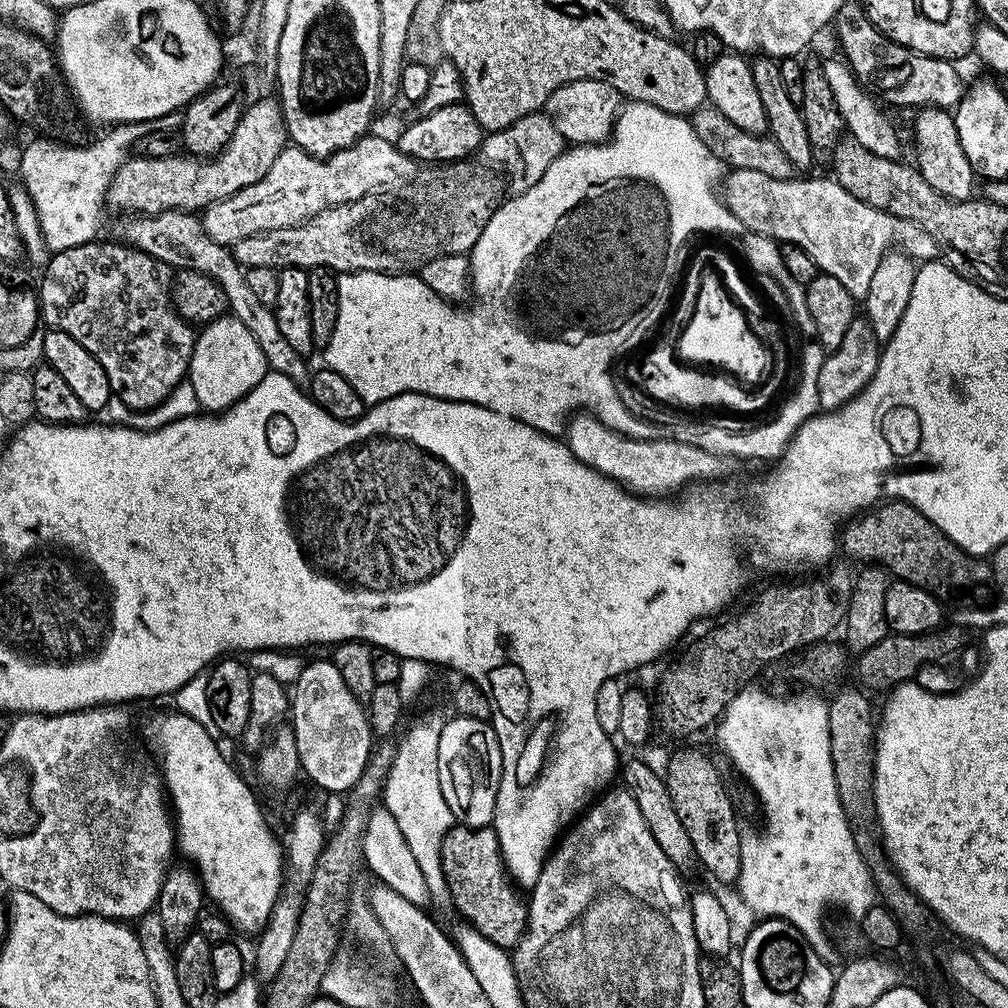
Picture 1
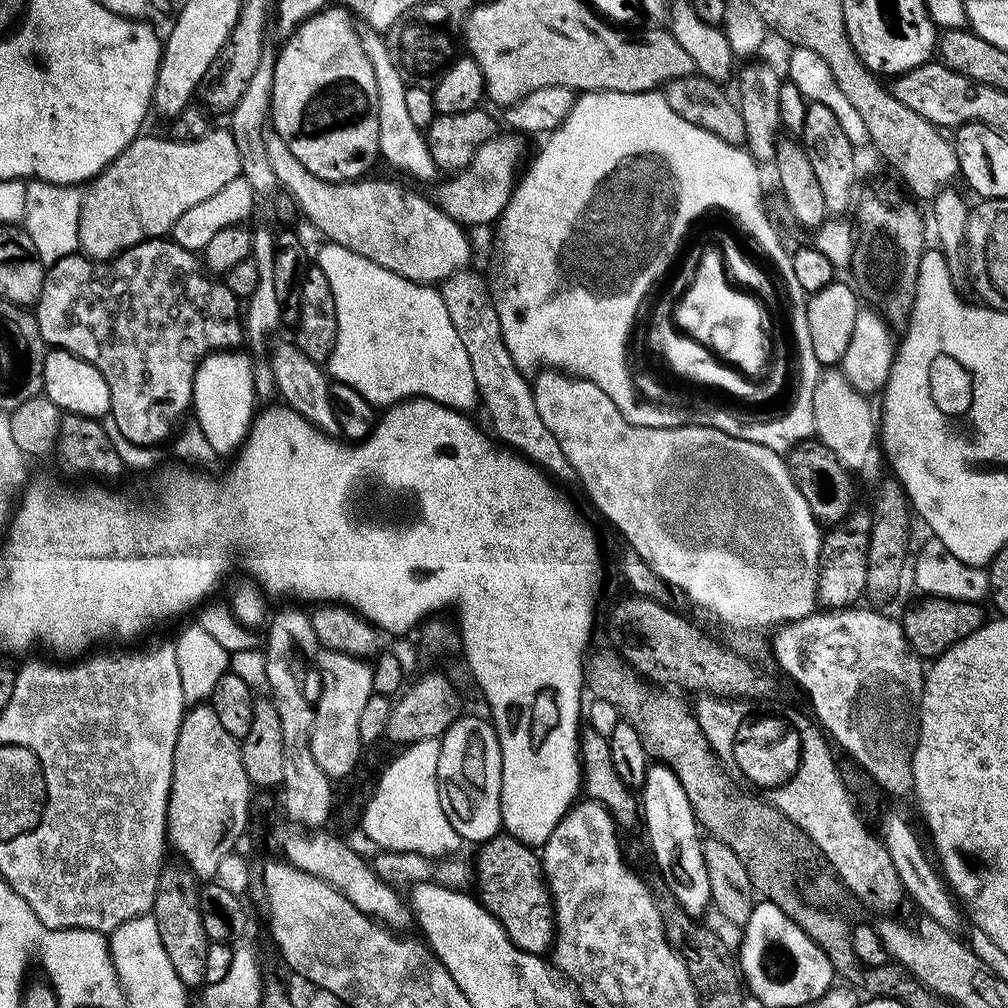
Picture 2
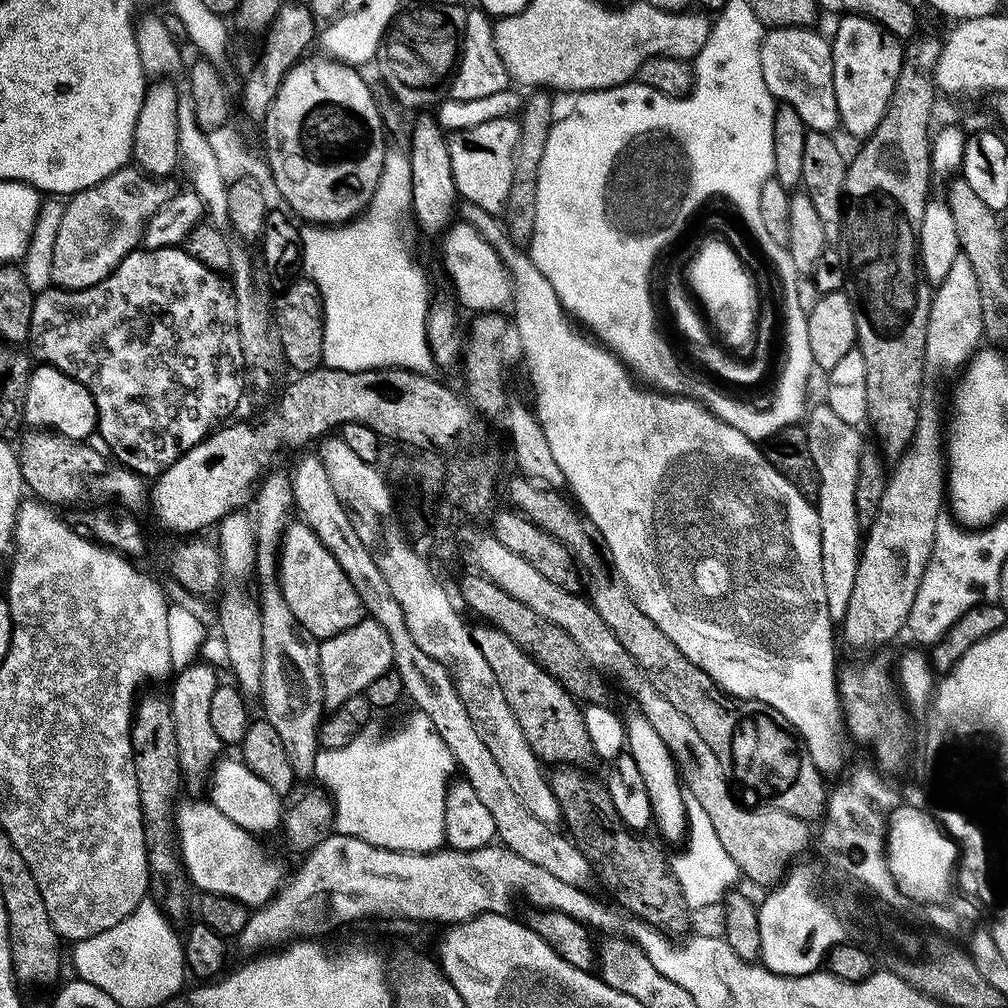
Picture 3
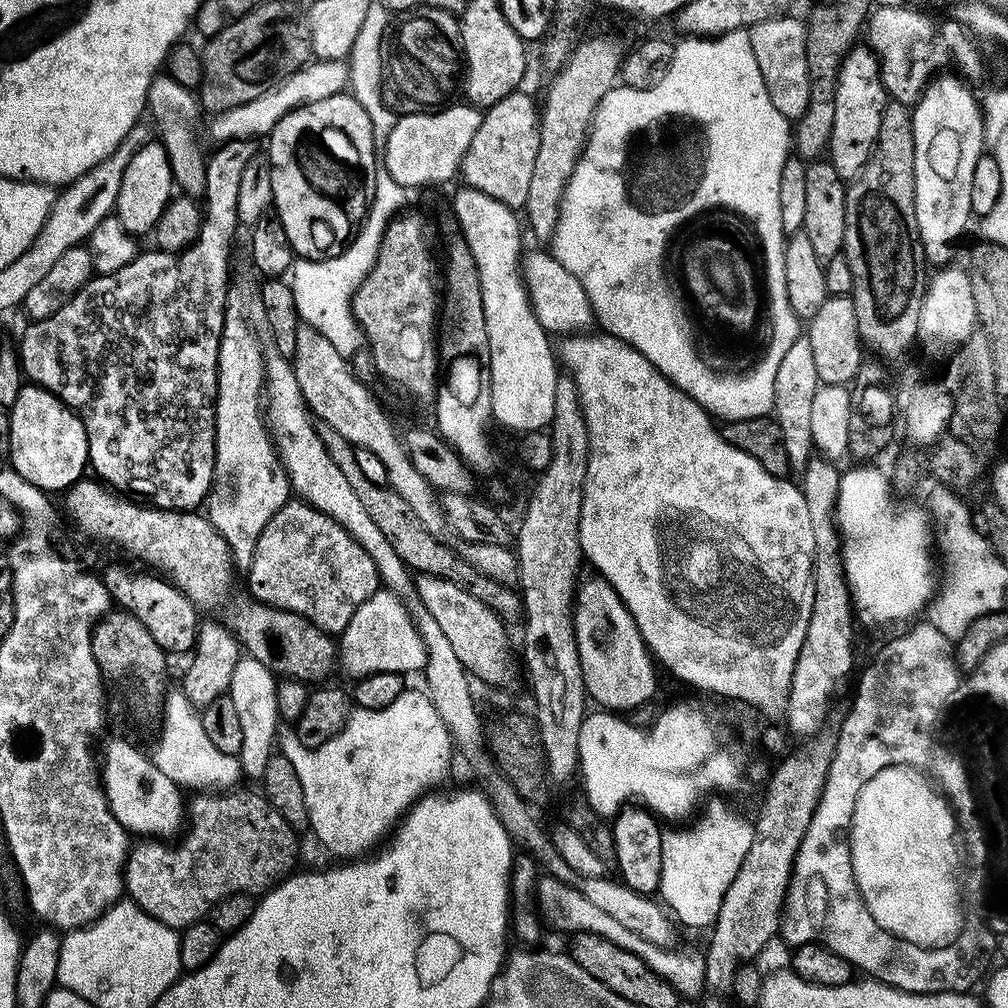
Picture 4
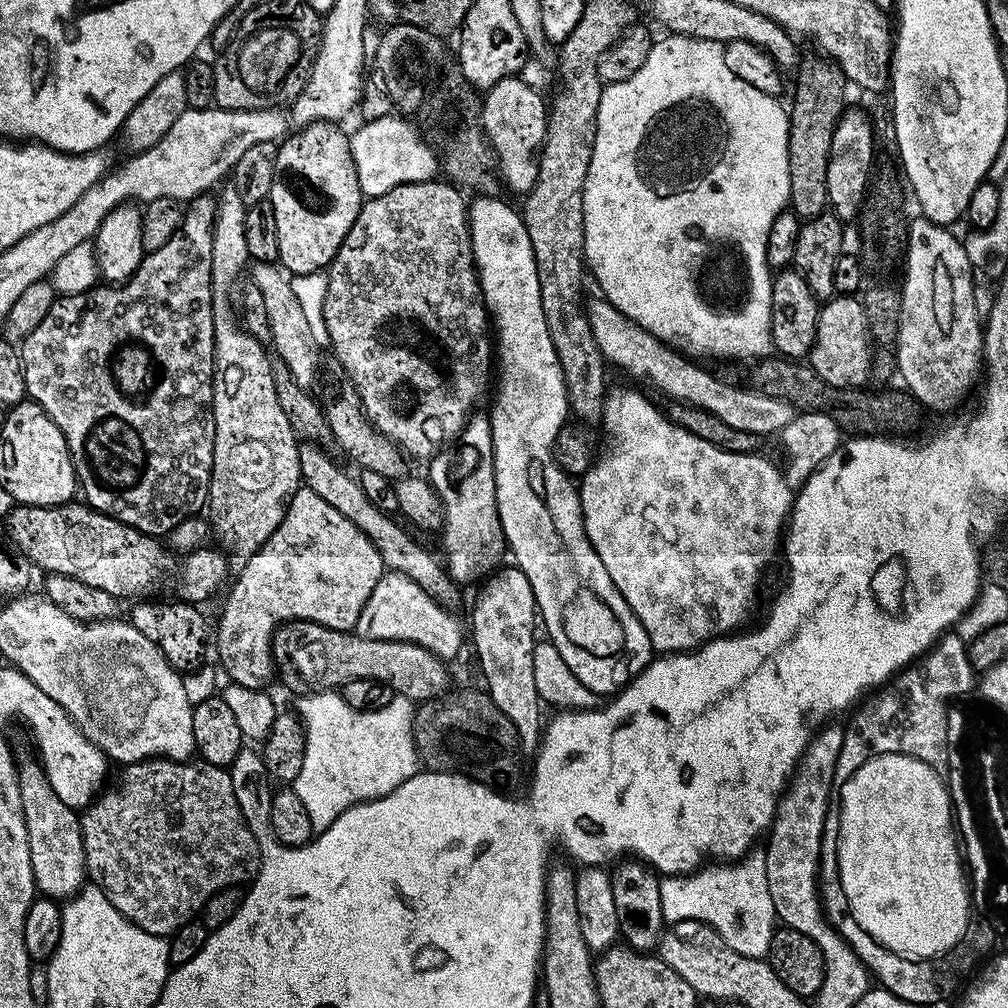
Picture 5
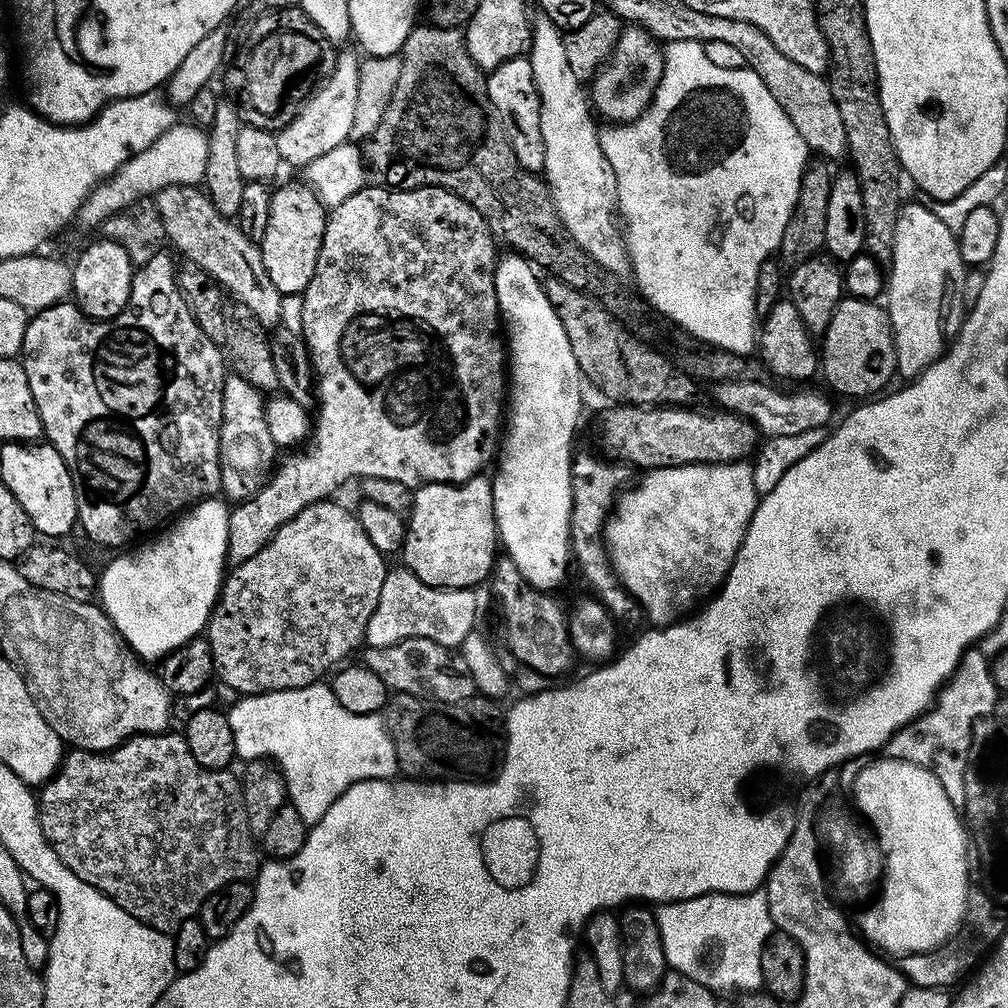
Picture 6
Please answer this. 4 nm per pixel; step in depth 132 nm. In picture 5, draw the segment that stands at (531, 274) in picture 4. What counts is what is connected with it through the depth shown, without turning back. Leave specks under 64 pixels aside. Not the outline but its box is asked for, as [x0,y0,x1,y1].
[586,298,794,438]

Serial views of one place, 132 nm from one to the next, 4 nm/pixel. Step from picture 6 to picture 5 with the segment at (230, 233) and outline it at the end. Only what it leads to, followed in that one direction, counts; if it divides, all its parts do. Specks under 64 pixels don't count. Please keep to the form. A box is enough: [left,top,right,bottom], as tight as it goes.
[250,262,320,389]

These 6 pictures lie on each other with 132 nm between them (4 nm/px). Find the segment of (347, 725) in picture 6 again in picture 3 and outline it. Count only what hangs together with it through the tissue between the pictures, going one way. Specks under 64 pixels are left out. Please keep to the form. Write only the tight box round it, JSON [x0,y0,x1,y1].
[314,714,454,852]

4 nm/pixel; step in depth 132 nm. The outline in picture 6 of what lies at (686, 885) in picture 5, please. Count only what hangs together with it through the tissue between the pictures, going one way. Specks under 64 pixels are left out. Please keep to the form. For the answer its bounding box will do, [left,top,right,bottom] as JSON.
[655,890,774,994]

